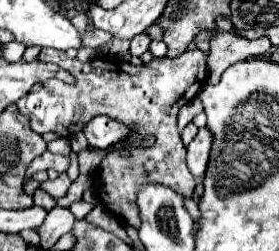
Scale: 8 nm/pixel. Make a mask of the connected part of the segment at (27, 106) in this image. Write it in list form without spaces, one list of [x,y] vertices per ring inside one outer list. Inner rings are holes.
[[[41,49],[39,59],[57,61],[59,67],[63,67],[75,77],[75,85],[67,85],[55,79],[45,81],[43,85],[35,85],[25,97],[17,101],[19,113],[31,119],[31,129],[34,132],[39,134],[53,132],[60,135],[70,133],[69,128],[58,126],[58,113],[59,123],[79,123],[79,115],[85,115],[86,123],[95,116],[107,115],[123,125],[131,125],[133,129],[131,137],[123,141],[127,145],[123,147],[113,145],[111,149],[107,149],[105,157],[101,159],[99,167],[93,173],[97,175],[95,185],[97,185],[99,201],[111,213],[115,213],[119,219],[127,221],[131,227],[137,229],[139,207],[135,207],[135,195],[139,193],[139,185],[149,185],[149,183],[167,185],[171,189],[179,189],[181,185],[185,185],[185,193],[179,195],[183,199],[193,197],[197,183],[185,165],[185,145],[177,129],[177,113],[185,103],[189,103],[189,99],[195,99],[199,89],[203,87],[207,75],[205,53],[195,49],[181,53],[175,59],[161,57],[161,59],[151,59],[149,63],[143,65],[133,65],[129,61],[113,59],[113,57],[101,57],[83,63],[79,59],[67,57],[65,51]],[[147,137],[155,137],[155,143],[151,147],[137,145]]]

